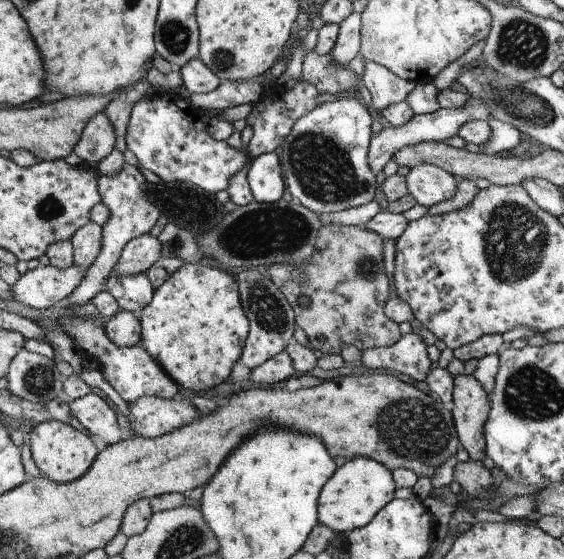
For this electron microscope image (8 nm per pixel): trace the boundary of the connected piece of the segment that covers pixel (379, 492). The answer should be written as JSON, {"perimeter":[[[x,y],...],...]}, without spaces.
{"perimeter":[[[368,457],[347,460],[322,487],[318,499],[317,520],[330,530],[347,534],[366,526],[381,508],[395,498],[396,489],[391,471],[377,460]]]}

